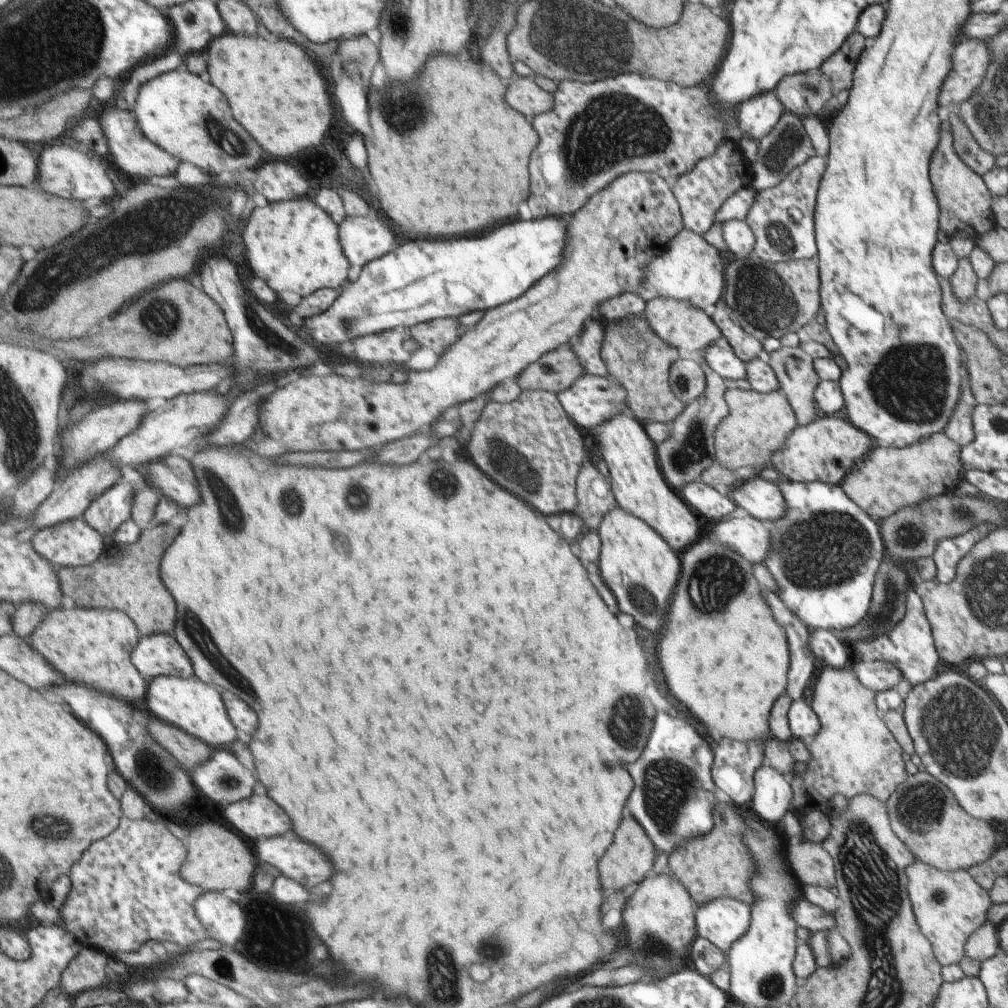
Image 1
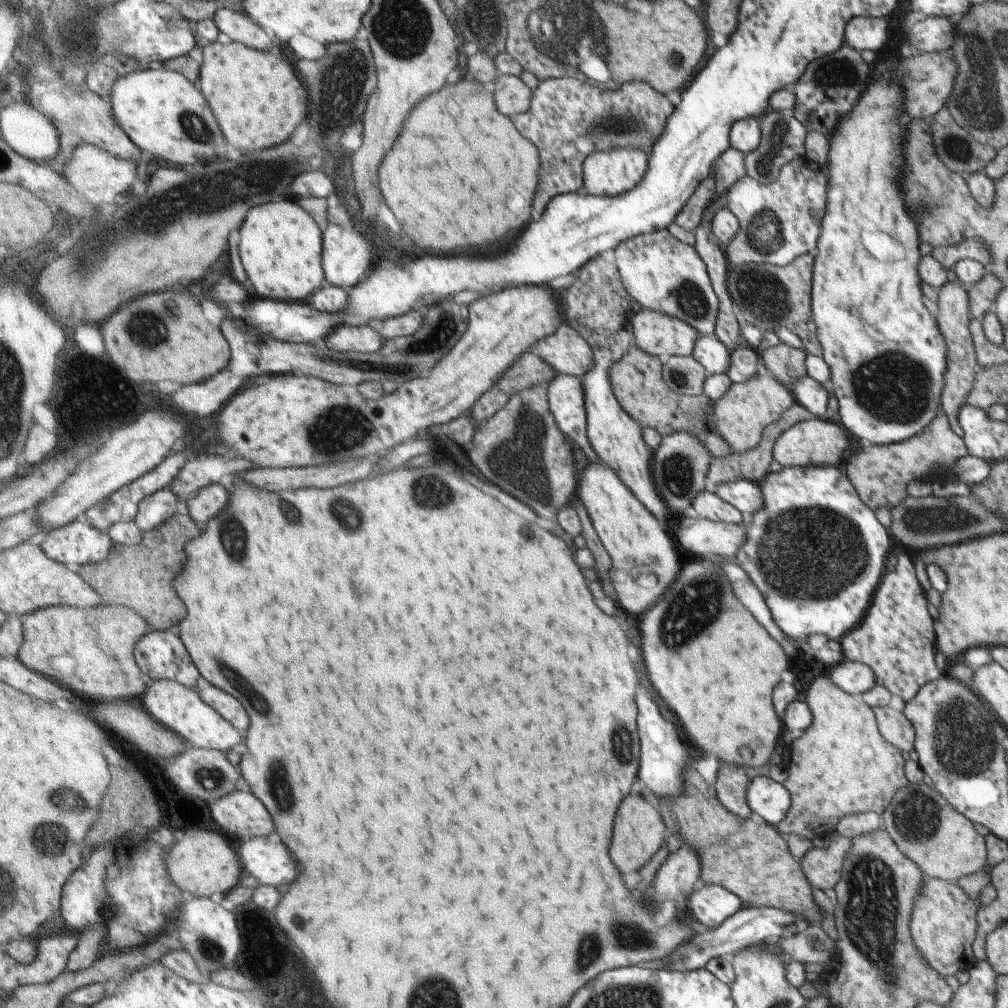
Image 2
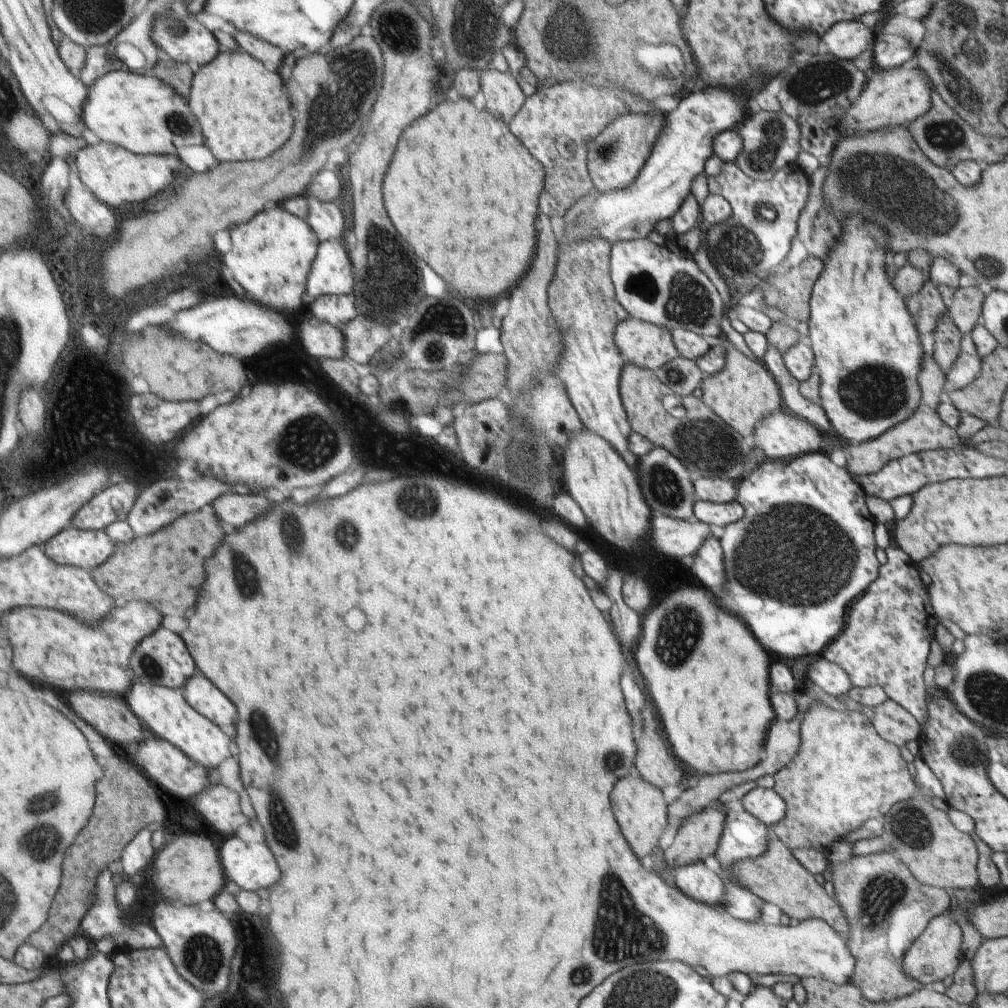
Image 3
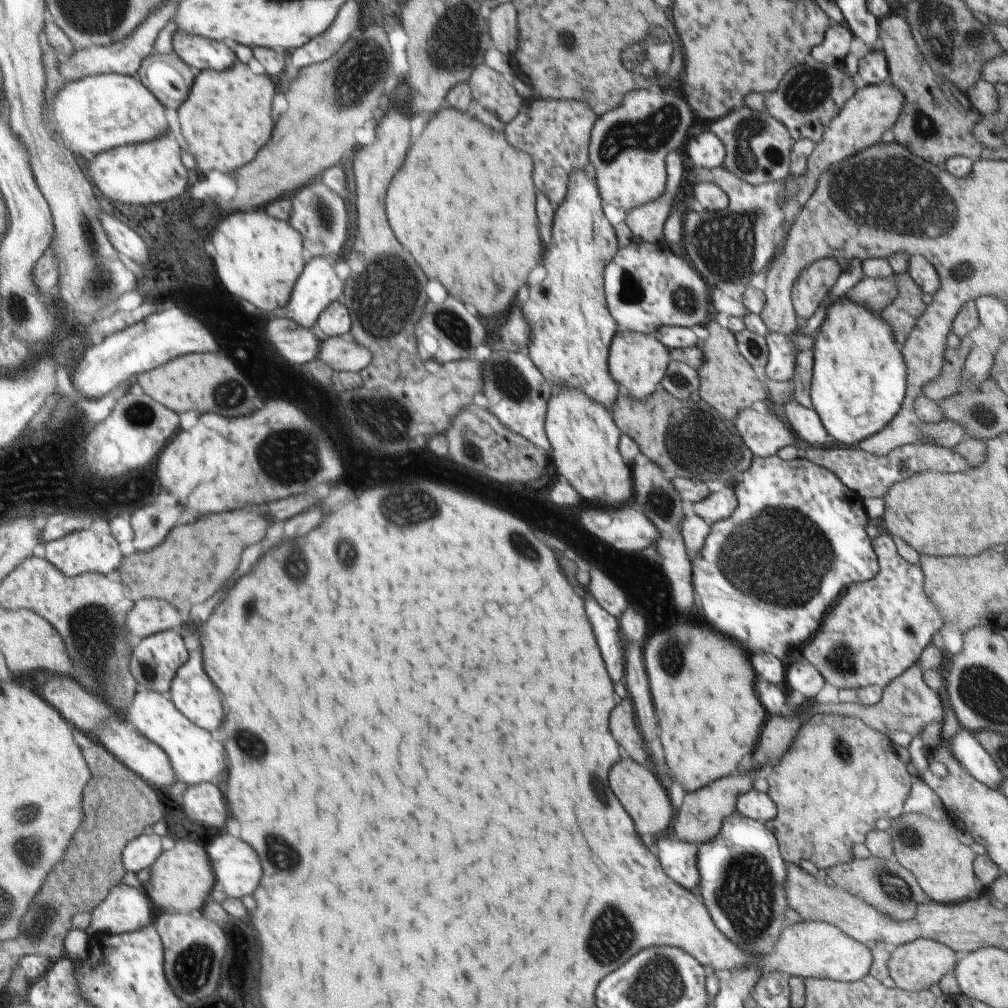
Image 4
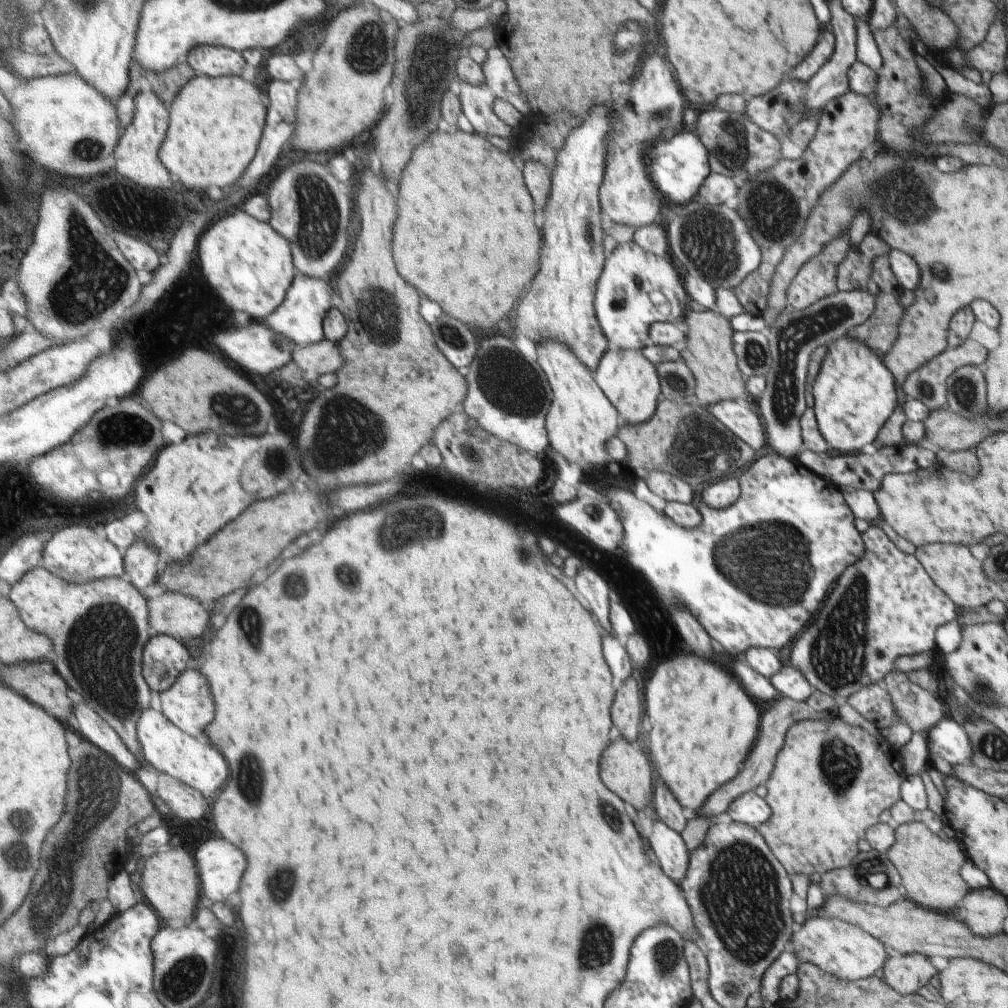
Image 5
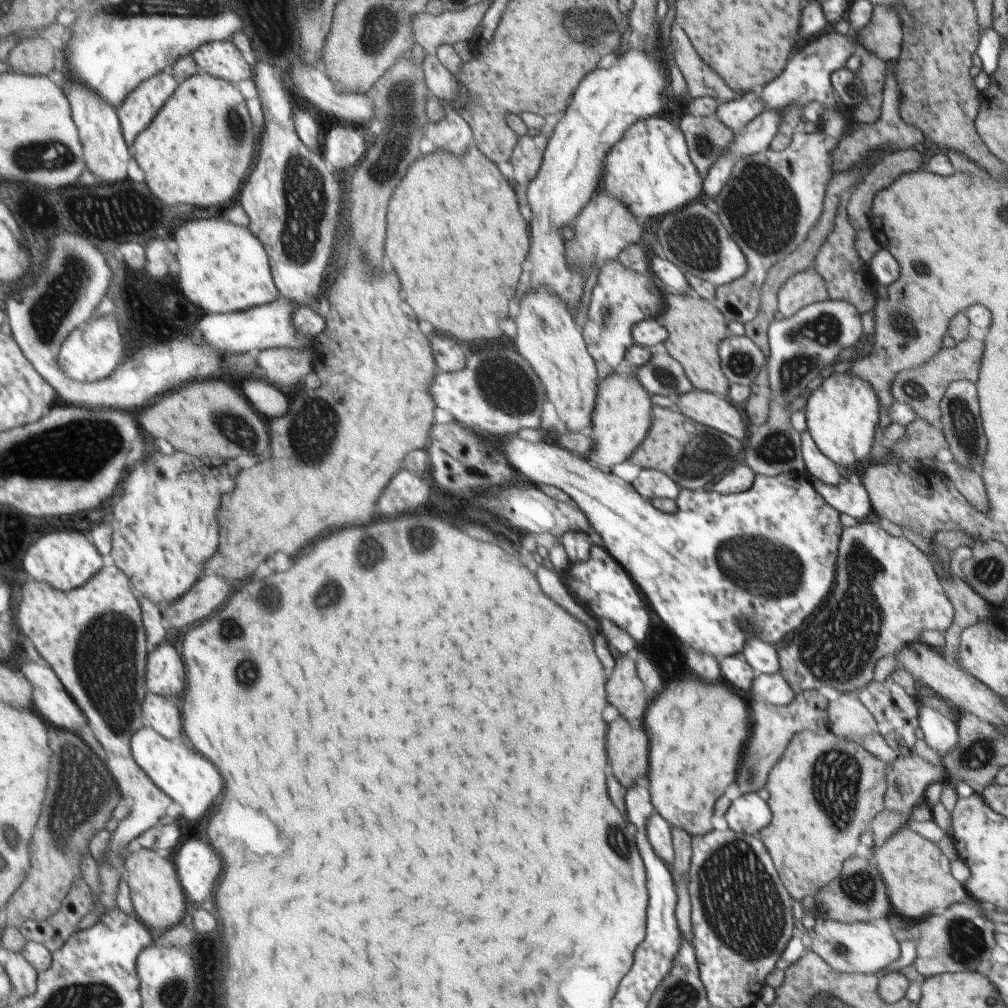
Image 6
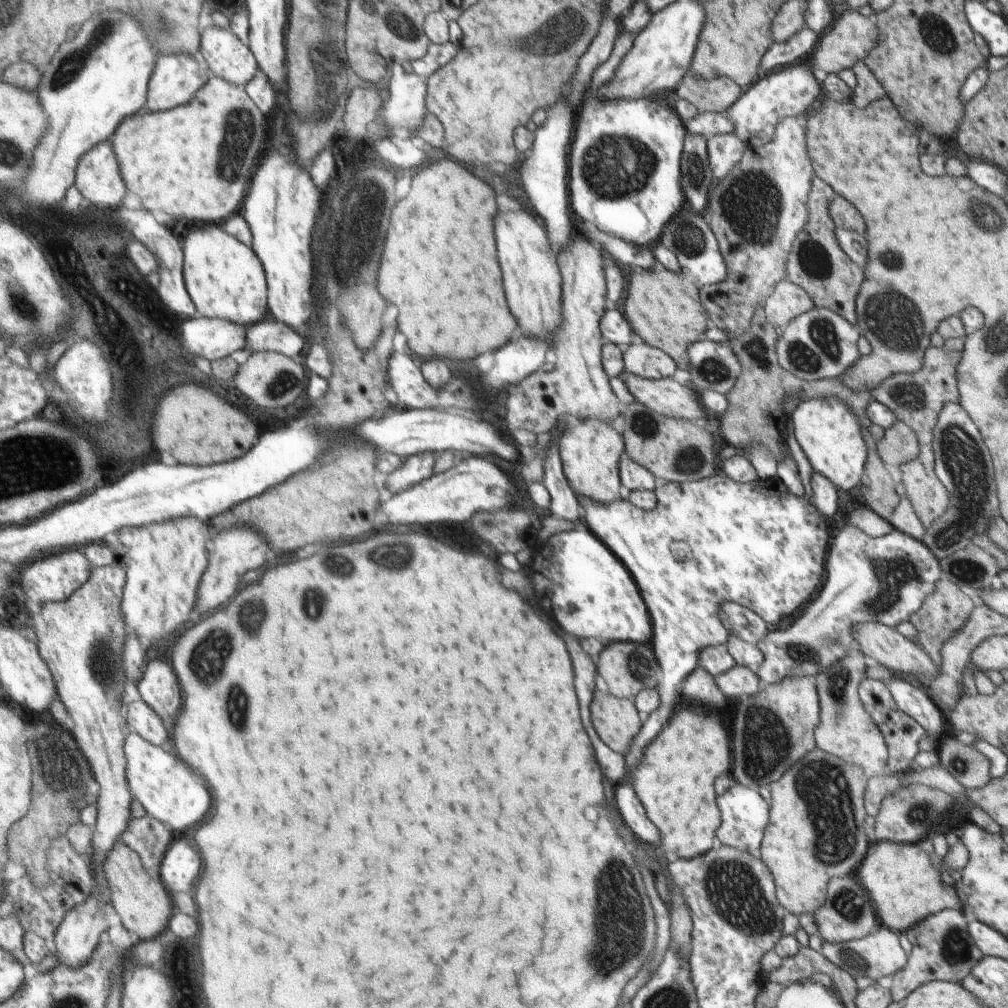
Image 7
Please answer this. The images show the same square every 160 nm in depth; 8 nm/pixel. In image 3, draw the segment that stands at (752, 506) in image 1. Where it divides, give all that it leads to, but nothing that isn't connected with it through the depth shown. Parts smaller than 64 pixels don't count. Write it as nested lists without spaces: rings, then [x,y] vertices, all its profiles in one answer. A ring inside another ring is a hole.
[[[697,476],[692,485],[697,499],[714,503],[735,503],[738,500],[737,480],[732,478]]]

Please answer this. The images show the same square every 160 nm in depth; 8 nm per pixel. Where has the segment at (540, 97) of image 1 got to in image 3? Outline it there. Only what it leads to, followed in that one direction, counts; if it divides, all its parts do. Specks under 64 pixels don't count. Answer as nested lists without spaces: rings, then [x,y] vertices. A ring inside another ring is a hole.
[[[491,67],[482,71],[481,82],[490,112],[511,122],[526,103],[527,97],[519,82],[509,72],[499,72]]]

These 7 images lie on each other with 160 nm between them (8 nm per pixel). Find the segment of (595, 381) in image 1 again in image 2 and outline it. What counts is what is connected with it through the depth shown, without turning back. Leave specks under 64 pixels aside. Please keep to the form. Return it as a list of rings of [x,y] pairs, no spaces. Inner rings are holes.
[[[558,374],[555,380],[549,382],[547,390],[549,390],[547,392],[549,410],[553,412],[561,432],[567,436],[567,440],[573,440],[573,444],[577,444],[587,460],[598,464],[598,457],[587,441],[585,409],[579,377]]]

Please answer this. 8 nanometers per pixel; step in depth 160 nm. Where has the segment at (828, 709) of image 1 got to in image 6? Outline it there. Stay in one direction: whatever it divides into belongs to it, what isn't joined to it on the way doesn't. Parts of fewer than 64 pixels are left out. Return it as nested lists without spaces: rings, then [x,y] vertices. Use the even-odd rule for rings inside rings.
[[[831,730],[824,733],[799,731],[792,740],[793,744],[789,742],[785,756],[781,755],[781,760],[776,762],[777,768],[773,766],[769,771],[769,784],[765,784],[765,788],[769,794],[768,805],[769,808],[773,808],[773,814],[771,822],[757,836],[768,849],[772,863],[789,894],[800,900],[805,894],[814,896],[815,889],[823,887],[840,874],[843,864],[857,848],[857,836],[869,830],[871,818],[875,819],[883,810],[881,798],[886,792],[885,762],[867,752],[855,741],[838,737]],[[829,794],[837,794],[837,814],[829,812],[827,808],[829,806],[827,800],[835,802],[835,796],[829,798]]]

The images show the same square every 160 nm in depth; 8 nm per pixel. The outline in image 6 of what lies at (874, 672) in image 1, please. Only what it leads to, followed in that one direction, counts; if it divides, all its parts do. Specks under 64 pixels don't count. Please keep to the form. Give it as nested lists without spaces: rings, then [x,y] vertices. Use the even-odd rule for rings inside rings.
[[[758,673],[756,680],[752,681],[754,698],[771,705],[789,704],[796,693],[779,674]]]

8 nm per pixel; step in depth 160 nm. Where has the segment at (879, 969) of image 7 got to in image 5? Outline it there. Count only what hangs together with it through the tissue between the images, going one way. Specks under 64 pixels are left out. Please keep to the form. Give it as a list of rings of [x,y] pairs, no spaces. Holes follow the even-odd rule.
[[[825,916],[806,918],[793,932],[790,950],[799,964],[811,963],[825,974],[843,982],[858,981],[871,976],[886,959],[885,950],[883,946],[879,946],[876,937],[872,937],[857,925]]]

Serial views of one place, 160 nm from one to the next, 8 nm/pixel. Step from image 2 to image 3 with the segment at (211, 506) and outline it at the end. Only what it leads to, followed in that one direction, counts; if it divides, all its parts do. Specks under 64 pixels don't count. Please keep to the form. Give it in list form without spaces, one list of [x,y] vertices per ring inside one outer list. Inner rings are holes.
[[[235,492],[221,495],[212,506],[225,529],[233,532],[248,525],[250,520],[270,511],[274,503],[268,502],[259,494]]]

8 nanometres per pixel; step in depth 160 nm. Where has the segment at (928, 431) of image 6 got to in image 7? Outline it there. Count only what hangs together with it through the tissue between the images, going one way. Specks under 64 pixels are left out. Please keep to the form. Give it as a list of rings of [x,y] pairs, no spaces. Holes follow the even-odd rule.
[[[904,422],[886,428],[875,446],[880,460],[887,466],[908,463],[918,455],[916,434]]]

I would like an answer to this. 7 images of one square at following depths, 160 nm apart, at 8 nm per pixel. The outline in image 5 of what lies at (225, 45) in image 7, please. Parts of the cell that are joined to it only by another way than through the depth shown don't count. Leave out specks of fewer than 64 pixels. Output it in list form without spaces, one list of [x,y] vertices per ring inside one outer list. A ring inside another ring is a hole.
[[[217,45],[196,46],[188,52],[187,61],[197,75],[212,77],[241,76],[248,64],[239,51]]]

